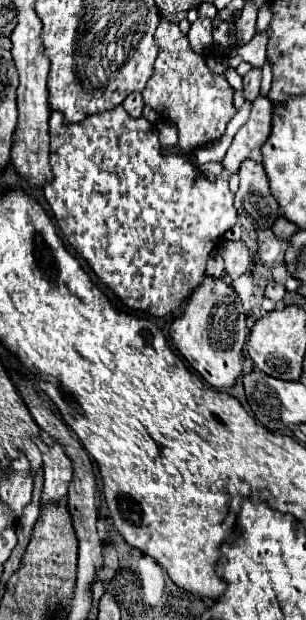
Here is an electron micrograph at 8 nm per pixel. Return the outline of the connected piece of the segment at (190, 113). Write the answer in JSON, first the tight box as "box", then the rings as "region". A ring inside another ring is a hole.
{"box":[143,20,235,152],"region":[[[161,20],[157,32],[155,32],[155,40],[159,46],[159,56],[155,60],[155,70],[151,80],[147,82],[145,90],[143,90],[143,100],[145,104],[149,104],[161,118],[173,122],[179,130],[179,148],[183,152],[193,152],[197,146],[205,146],[209,142],[215,142],[223,136],[229,120],[235,116],[235,106],[233,106],[233,90],[227,84],[225,76],[215,76],[207,64],[205,58],[195,54],[187,42],[187,36],[179,32],[179,26],[175,22],[169,20]]]}

